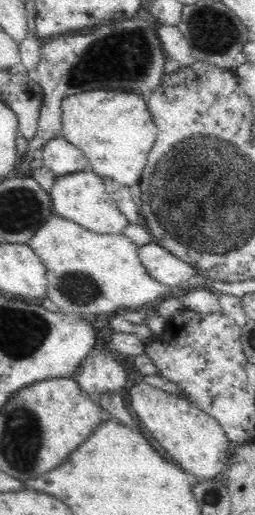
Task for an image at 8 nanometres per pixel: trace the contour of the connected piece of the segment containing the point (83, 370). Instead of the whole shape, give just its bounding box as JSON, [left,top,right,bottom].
[74,346,128,399]

